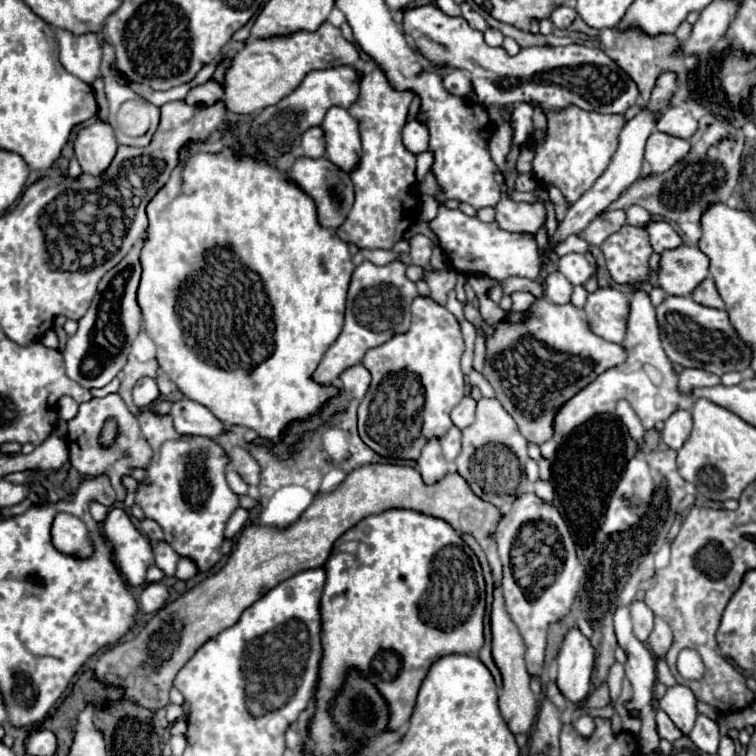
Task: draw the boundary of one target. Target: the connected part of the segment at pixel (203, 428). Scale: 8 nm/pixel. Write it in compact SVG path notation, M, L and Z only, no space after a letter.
M191 399L175 401L169 415L175 431L181 435L203 435L215 439L225 431L225 425L207 407Z

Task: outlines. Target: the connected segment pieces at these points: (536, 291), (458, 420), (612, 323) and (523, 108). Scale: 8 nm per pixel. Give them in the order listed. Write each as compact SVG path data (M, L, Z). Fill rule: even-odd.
M510 277L501 282L501 286L505 295L520 291L531 292L536 298L543 295L542 286L538 285L534 280L527 278Z
M465 395L461 399L461 403L451 411L451 419L453 419L453 423L459 429L465 429L465 427L469 427L473 423L473 419L475 419L475 405L477 405L477 401L471 395Z
M599 287L595 293L587 295L583 313L595 335L611 343L623 341L629 315L629 297L623 291L615 287Z
M517 103L509 121L513 125L513 131L515 131L515 137L513 137L513 143L515 145L523 145L531 139L533 135L533 121L531 121L531 115L533 115L533 105L529 103Z

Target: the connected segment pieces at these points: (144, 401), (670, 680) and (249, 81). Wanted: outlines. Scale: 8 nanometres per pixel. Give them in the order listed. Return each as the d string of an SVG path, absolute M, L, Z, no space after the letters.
M143 377L137 381L137 385L133 387L133 401L139 409L147 409L151 407L155 401L159 399L159 389L155 379L151 377Z
M664 657L657 659L656 678L658 682L664 684L667 687L671 687L677 684L677 681L672 675Z
M323 23L317 31L309 33L309 31L297 31L293 35L285 35L285 37L273 37L273 39L255 39L255 37L249 37L249 41L245 43L245 47L241 51L235 53L235 57L231 59L229 67L225 69L225 77L223 81L215 81L215 79L209 79L205 81L203 85L195 85L187 97L185 97L185 103L197 107L197 105L213 105L213 103L219 103L223 101L223 105L227 107L227 111L231 113L237 113L237 115L249 115L249 113L255 113L255 111L261 111L269 105L275 105L279 103L283 97L287 97L301 81L303 77L309 73L309 71L315 71L315 69L333 69L333 67L341 67L341 65L355 65L359 63L361 57L359 57L359 51L353 43L349 43L343 35L341 35L341 29L333 27L331 23Z

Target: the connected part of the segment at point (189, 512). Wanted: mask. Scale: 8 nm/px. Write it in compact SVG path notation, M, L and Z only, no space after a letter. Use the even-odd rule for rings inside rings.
M143 411L139 415L139 425L141 425L141 433L143 437L149 433L149 437L153 437L155 441L149 441L149 445L153 445L153 457L145 469L145 479L139 485L137 491L137 505L141 505L141 509L145 511L145 517L155 519L163 533L165 533L165 541L179 553L185 555L189 559L193 559L199 567L201 573L209 571L219 559L221 559L221 543L225 541L225 523L231 517L231 513L239 507L239 499L237 495L229 489L227 481L225 481L225 465L229 463L227 455L207 455L199 445L191 443L189 437L175 437L175 439L165 439L161 443L161 417L151 415L151 411Z

